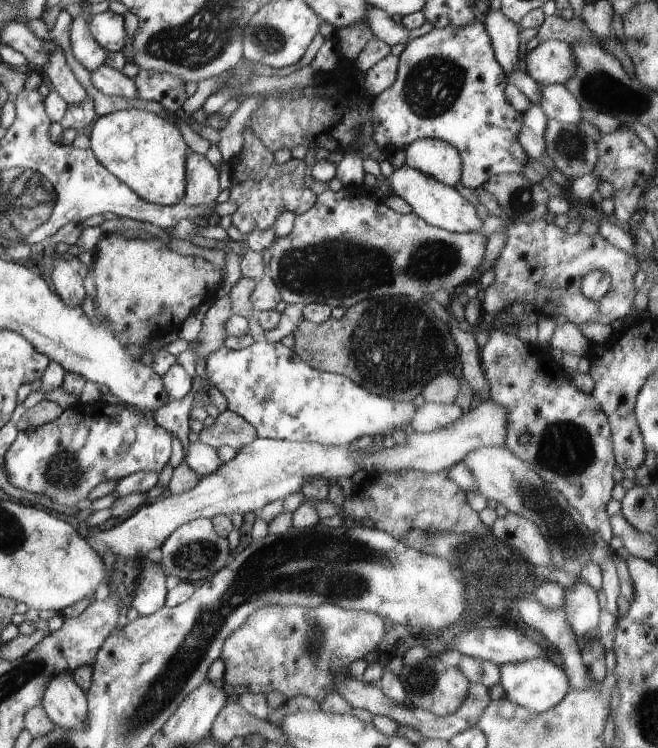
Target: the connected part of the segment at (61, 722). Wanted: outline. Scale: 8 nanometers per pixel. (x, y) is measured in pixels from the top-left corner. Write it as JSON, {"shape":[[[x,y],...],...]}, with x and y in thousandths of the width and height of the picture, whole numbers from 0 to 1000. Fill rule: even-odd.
{"shape":[[[93,900],[74,909],[62,944],[85,973],[125,977],[131,971],[134,928],[112,909],[109,900]]]}

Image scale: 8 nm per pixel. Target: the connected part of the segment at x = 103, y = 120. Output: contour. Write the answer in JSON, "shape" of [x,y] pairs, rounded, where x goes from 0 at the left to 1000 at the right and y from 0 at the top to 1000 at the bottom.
{"shape":[[[182,146],[172,151],[160,152],[153,156],[146,156],[143,166],[140,166],[140,174],[137,174],[137,198],[143,202],[144,210],[152,215],[152,219],[157,219],[161,223],[161,227],[166,227],[169,231],[178,234],[185,243],[191,245],[191,249],[199,250],[210,261],[214,261],[217,266],[222,266],[225,270],[237,271],[242,274],[266,274],[274,269],[280,267],[283,259],[283,251],[286,249],[286,223],[281,221],[286,214],[286,195],[274,179],[274,174],[267,171],[266,166],[261,166],[261,162],[255,163],[252,158],[240,152],[231,152],[231,150],[222,150],[222,147],[213,146]]]}

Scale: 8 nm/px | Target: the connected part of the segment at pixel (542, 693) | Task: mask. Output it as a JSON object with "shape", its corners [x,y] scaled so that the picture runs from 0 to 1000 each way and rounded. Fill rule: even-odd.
{"shape":[[[805,881],[793,885],[769,886],[758,892],[758,913],[766,920],[767,933],[813,953],[839,948],[840,944],[857,936],[865,928],[865,922],[869,921],[860,896],[830,881]]]}

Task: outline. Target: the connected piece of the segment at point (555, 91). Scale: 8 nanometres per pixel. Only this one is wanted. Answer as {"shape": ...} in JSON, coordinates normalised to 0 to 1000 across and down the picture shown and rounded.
{"shape":[[[819,112],[822,132],[819,140],[833,159],[875,167],[886,160],[881,138],[857,115],[850,112]]]}

